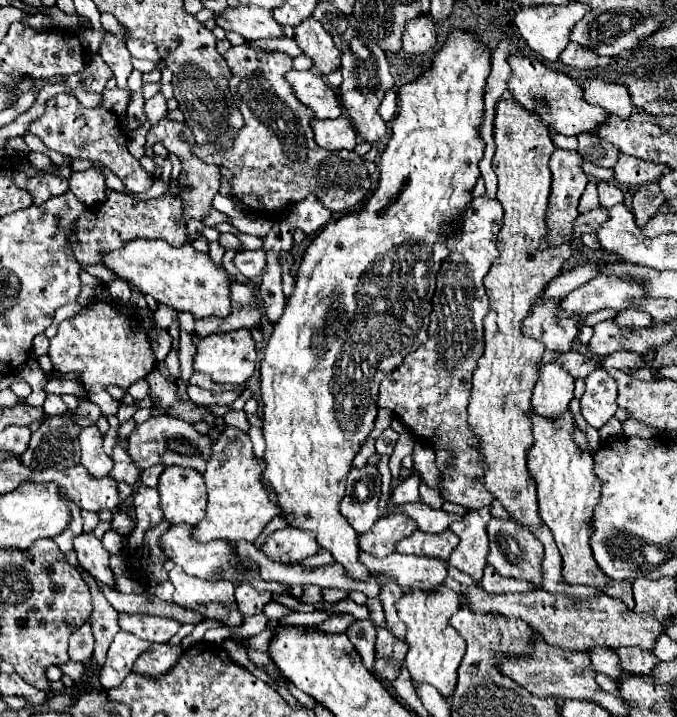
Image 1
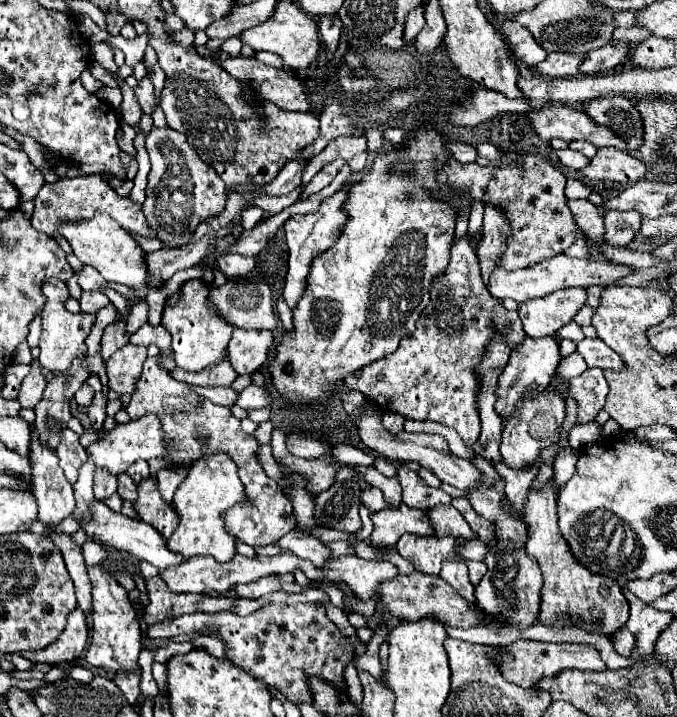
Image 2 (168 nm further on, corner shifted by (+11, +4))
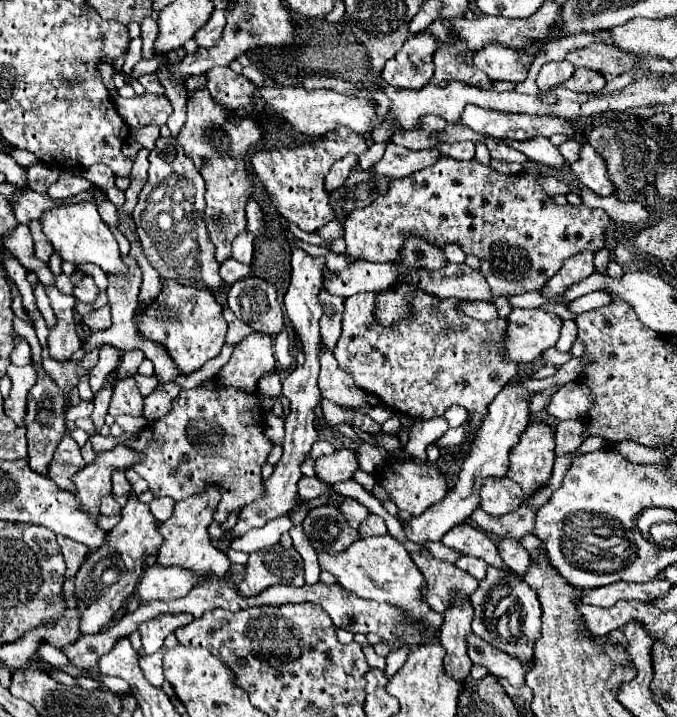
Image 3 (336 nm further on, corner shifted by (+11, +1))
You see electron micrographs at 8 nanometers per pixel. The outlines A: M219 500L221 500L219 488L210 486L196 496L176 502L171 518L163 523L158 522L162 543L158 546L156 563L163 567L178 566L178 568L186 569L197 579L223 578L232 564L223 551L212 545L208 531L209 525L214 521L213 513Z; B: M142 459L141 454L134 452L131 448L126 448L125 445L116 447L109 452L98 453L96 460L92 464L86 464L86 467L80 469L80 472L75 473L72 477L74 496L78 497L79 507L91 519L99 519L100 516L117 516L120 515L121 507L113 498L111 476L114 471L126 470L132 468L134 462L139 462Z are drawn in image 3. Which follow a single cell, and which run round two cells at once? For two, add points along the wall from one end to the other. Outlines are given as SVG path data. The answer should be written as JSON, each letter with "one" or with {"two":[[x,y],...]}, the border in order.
{"A":"one","B":{"two":[[112,494],[106,495],[100,501],[100,515]]}}

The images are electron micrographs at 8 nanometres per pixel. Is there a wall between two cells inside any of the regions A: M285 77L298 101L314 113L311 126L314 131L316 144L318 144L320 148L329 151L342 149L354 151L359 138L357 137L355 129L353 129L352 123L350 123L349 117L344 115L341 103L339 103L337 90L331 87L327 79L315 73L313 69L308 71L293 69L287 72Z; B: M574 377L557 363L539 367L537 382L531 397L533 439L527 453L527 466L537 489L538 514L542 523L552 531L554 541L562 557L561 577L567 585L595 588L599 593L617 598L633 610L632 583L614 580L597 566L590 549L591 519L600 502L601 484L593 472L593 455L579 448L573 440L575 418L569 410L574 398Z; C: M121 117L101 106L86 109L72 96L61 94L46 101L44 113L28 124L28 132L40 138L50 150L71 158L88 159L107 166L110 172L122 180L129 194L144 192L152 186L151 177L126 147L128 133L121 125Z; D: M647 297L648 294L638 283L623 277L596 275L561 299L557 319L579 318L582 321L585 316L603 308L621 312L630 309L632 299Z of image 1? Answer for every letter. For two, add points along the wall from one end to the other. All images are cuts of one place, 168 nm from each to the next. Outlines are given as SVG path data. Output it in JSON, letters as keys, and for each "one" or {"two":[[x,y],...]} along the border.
{"A":{"two":[[343,115],[323,119],[314,118]]},"B":{"two":[[568,410],[555,420],[541,417],[532,411]]},"C":"one","D":"one"}

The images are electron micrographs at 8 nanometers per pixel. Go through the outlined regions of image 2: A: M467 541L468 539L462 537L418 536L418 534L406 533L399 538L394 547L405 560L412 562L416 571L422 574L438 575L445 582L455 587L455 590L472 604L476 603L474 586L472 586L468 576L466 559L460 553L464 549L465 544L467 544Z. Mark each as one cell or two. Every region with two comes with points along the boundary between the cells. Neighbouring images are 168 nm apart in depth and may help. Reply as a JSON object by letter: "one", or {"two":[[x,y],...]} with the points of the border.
{"A":{"two":[[456,537],[453,544],[453,557],[446,559],[441,564],[438,575]]}}

